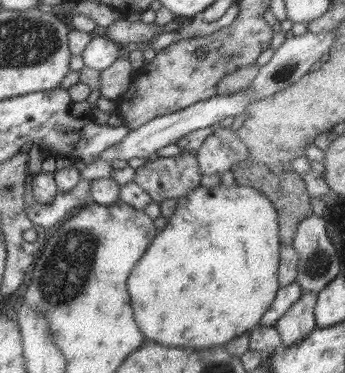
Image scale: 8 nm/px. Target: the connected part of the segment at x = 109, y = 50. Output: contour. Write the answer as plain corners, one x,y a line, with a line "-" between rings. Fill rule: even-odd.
95,33
81,56
86,66
102,71
110,67
123,54
125,52
122,45

